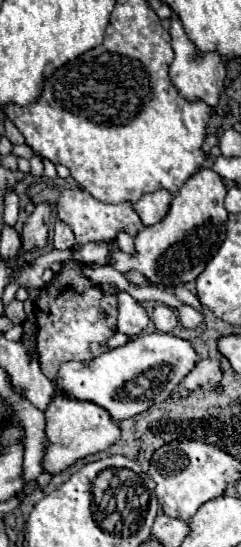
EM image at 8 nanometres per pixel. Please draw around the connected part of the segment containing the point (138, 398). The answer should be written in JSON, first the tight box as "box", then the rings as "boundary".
{"box":[58,332,198,420],"boundary":[[[166,332],[140,334],[126,346],[112,348],[92,362],[62,364],[58,374],[58,390],[72,398],[100,404],[114,420],[126,420],[138,412],[144,412],[152,404],[164,402],[194,368],[196,360],[198,354],[190,340]]]}

